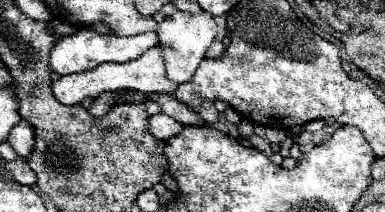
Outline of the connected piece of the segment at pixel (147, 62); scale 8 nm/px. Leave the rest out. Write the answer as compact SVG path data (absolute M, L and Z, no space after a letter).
M150 48L148 52L144 52L140 56L140 60L132 60L126 64L100 64L94 70L88 72L80 72L80 74L68 74L68 76L60 76L54 84L52 84L52 92L58 98L60 104L66 106L74 106L80 104L86 96L98 98L104 92L116 92L116 90L138 90L142 94L152 94L152 92L174 92L176 84L172 84L172 80L166 78L166 70L164 70L164 58L162 58L162 50Z

